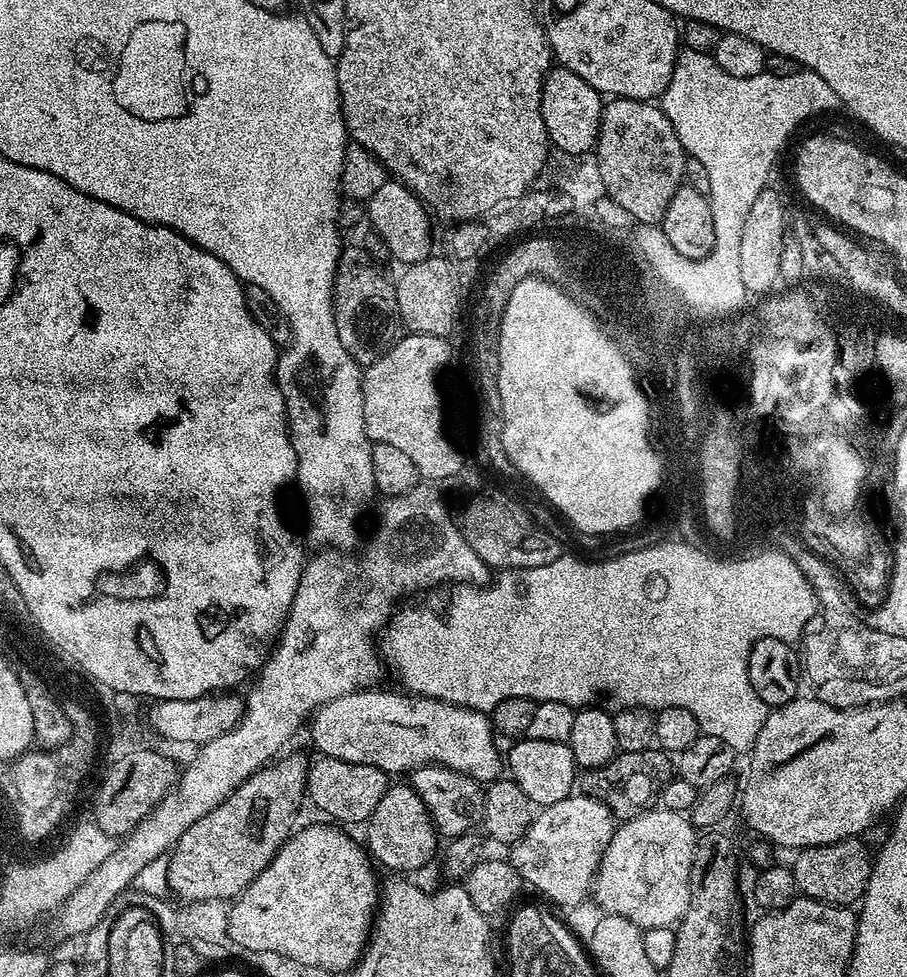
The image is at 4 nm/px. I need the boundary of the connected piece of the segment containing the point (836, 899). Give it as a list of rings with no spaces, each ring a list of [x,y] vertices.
[[[863,839],[839,840],[833,844],[801,848],[795,856],[796,861],[791,861],[790,867],[800,896],[845,906],[855,905],[863,897],[874,859],[873,853],[864,844]]]

